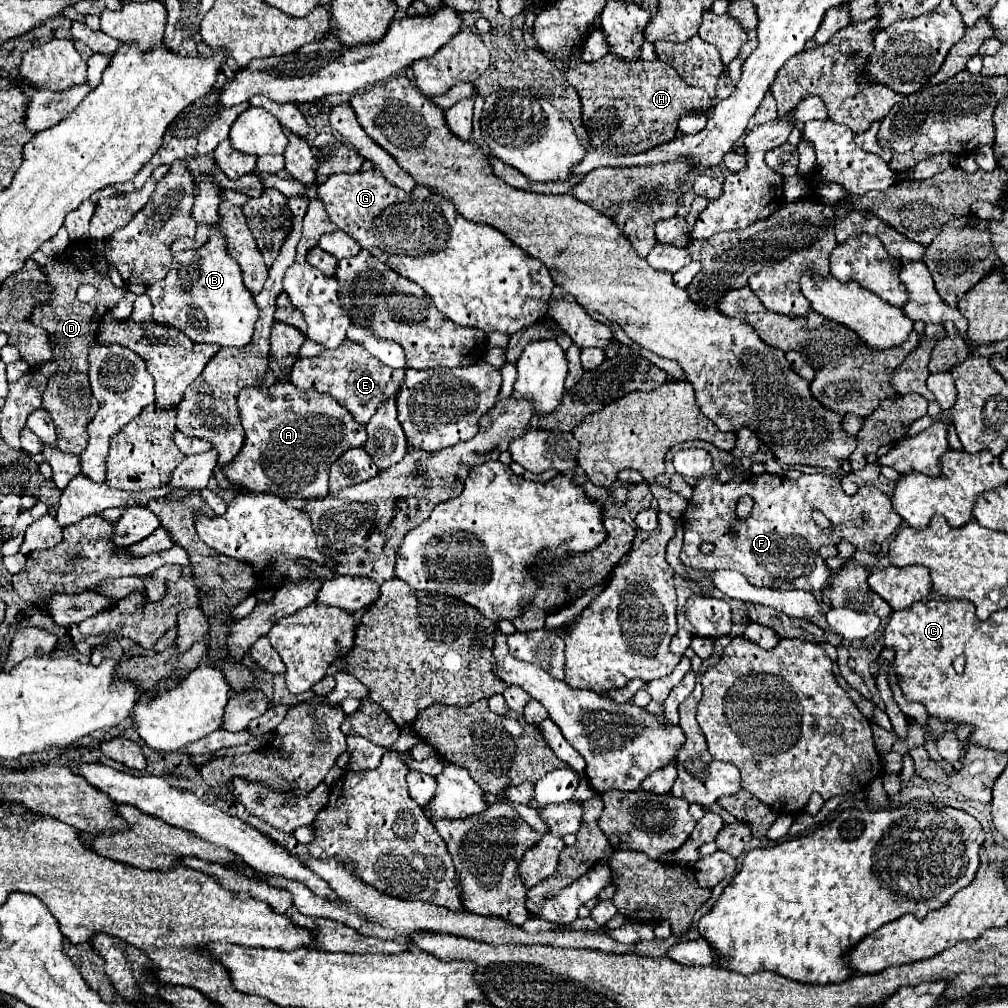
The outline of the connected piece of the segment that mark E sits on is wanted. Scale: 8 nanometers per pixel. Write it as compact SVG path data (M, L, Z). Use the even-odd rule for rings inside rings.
M345 340L335 350L323 350L319 356L313 358L299 358L289 374L289 380L295 382L299 390L315 388L317 392L335 398L343 408L347 408L355 416L359 424L367 424L371 414L375 414L375 410L387 398L399 392L403 374L405 370L393 370L389 366L383 366L375 356L371 358L371 354L363 350L363 346Z

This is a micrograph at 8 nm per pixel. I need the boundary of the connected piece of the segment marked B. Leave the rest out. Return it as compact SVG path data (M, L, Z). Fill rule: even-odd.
M211 178L199 182L197 188L199 194L195 196L192 216L198 224L209 225L211 240L197 250L175 253L171 268L163 280L147 288L153 302L153 318L159 324L175 326L193 342L243 348L253 338L259 308L255 306L253 294L243 286L239 264L227 254L227 242L217 226L221 188L217 188Z

